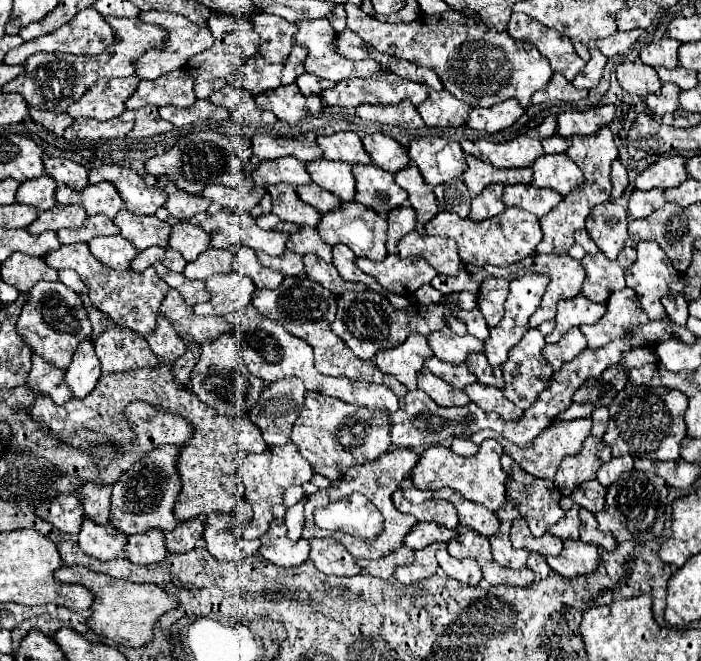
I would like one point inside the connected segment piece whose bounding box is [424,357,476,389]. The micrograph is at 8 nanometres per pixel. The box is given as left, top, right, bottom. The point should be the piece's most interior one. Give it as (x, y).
(458, 376)

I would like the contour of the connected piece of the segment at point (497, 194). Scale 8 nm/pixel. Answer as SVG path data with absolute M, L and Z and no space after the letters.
M490 185L486 191L476 195L472 199L472 209L470 209L470 219L472 221L486 221L496 215L500 215L506 209L502 203L502 185Z

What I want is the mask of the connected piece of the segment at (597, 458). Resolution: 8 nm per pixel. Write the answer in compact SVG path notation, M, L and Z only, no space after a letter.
M588 437L584 441L582 451L576 457L564 457L554 483L556 487L562 491L562 495L570 495L574 491L574 487L582 485L584 481L590 481L596 477L596 471L602 467L604 461L610 461L610 447L596 437Z

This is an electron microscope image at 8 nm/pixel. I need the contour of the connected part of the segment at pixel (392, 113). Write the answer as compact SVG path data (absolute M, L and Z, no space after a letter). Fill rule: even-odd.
M404 99L396 105L360 105L356 109L356 115L366 121L378 121L386 125L396 125L400 129L422 129L424 121L418 115L416 107L410 103L410 99Z

